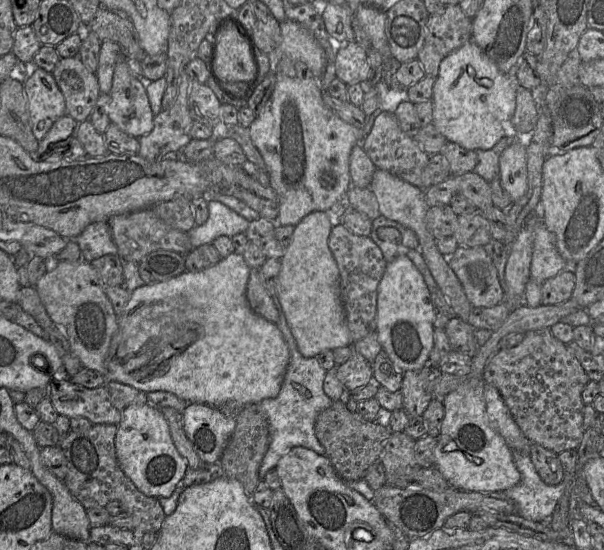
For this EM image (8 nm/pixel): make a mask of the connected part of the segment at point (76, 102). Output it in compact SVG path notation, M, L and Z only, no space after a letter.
M73 56L60 58L52 75L65 98L66 114L77 122L89 120L101 94L95 73Z

